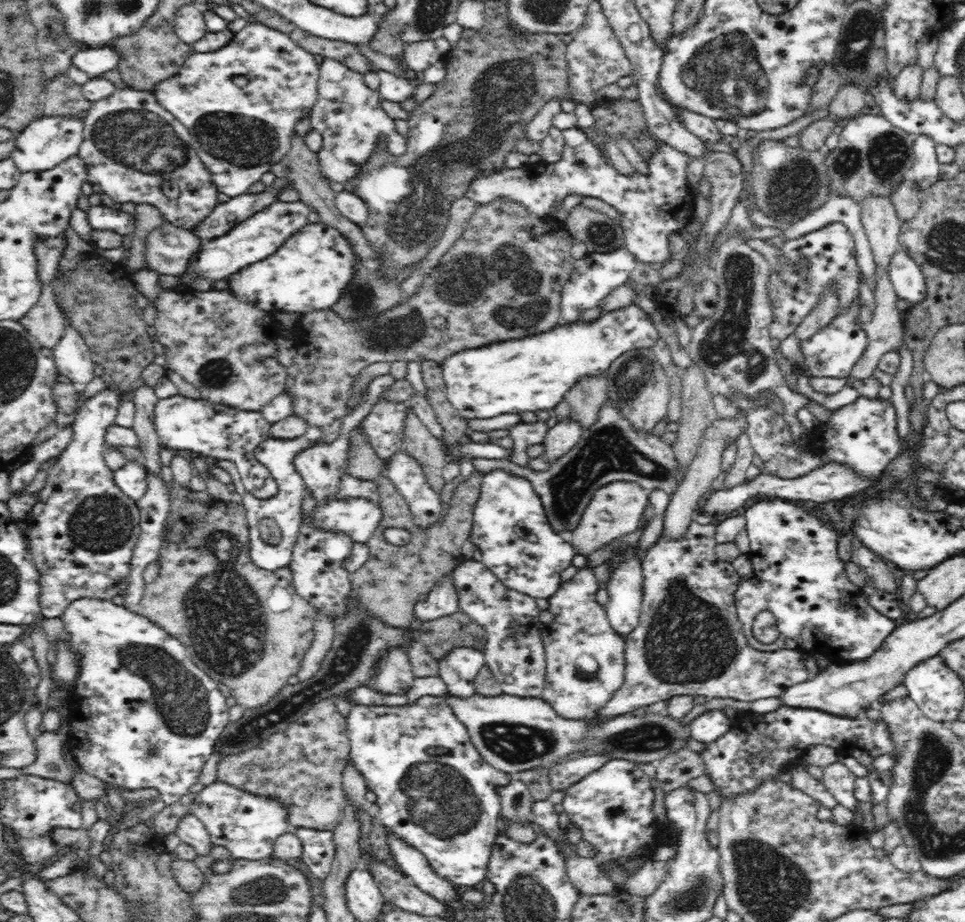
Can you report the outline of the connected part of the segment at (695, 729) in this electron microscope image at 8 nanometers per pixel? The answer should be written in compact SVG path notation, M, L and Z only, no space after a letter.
M724 710L709 711L700 714L689 724L691 738L698 742L711 743L732 728L732 722Z

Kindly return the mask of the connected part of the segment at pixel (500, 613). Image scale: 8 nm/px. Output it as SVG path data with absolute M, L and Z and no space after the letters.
M466 559L452 572L458 593L459 610L482 625L487 634L482 650L502 693L511 696L540 698L546 675L545 645L542 642L540 611L536 599L508 588L482 561Z

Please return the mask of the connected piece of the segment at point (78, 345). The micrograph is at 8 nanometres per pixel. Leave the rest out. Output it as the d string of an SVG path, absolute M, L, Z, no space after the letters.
M65 319L66 330L58 344L52 348L52 356L60 377L67 378L80 387L94 376L94 362L90 349L82 335Z

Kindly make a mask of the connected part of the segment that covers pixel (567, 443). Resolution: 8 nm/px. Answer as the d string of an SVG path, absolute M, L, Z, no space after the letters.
M562 420L548 429L544 440L544 454L541 458L554 464L556 460L562 459L580 440L584 428L575 420Z

